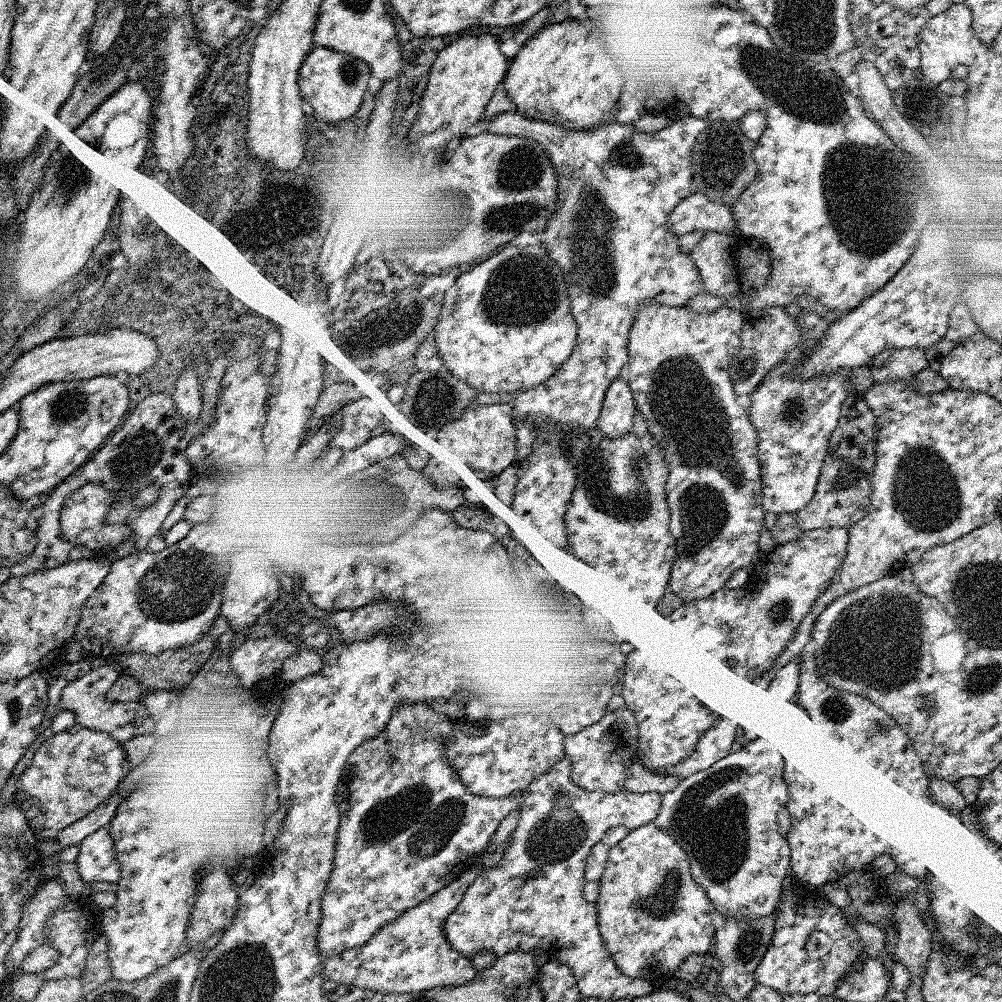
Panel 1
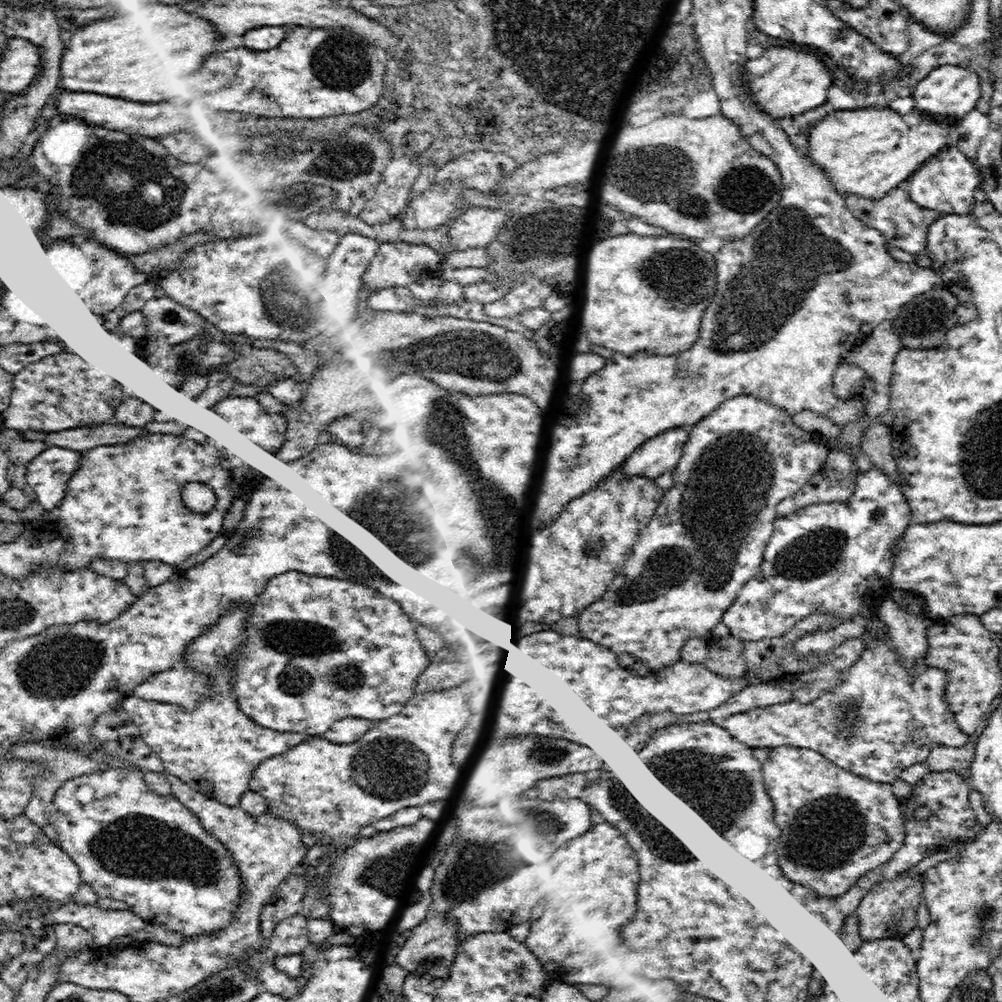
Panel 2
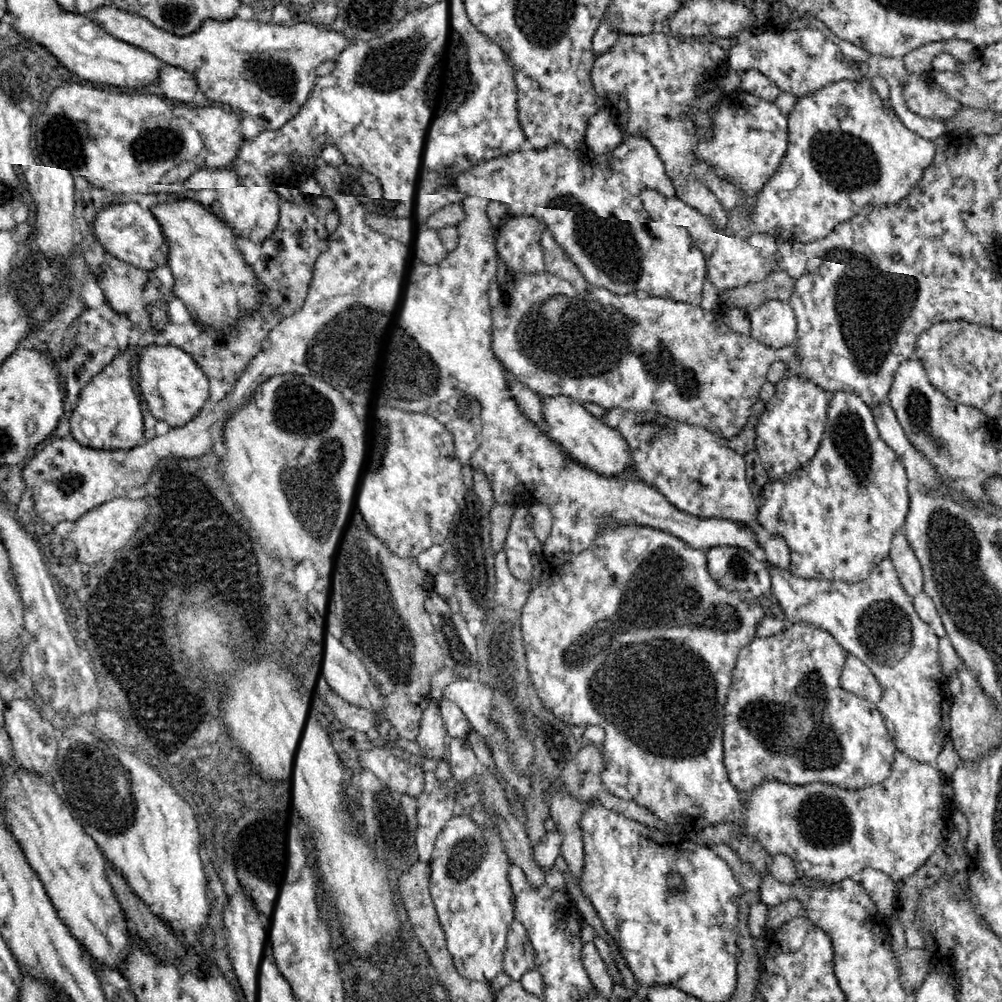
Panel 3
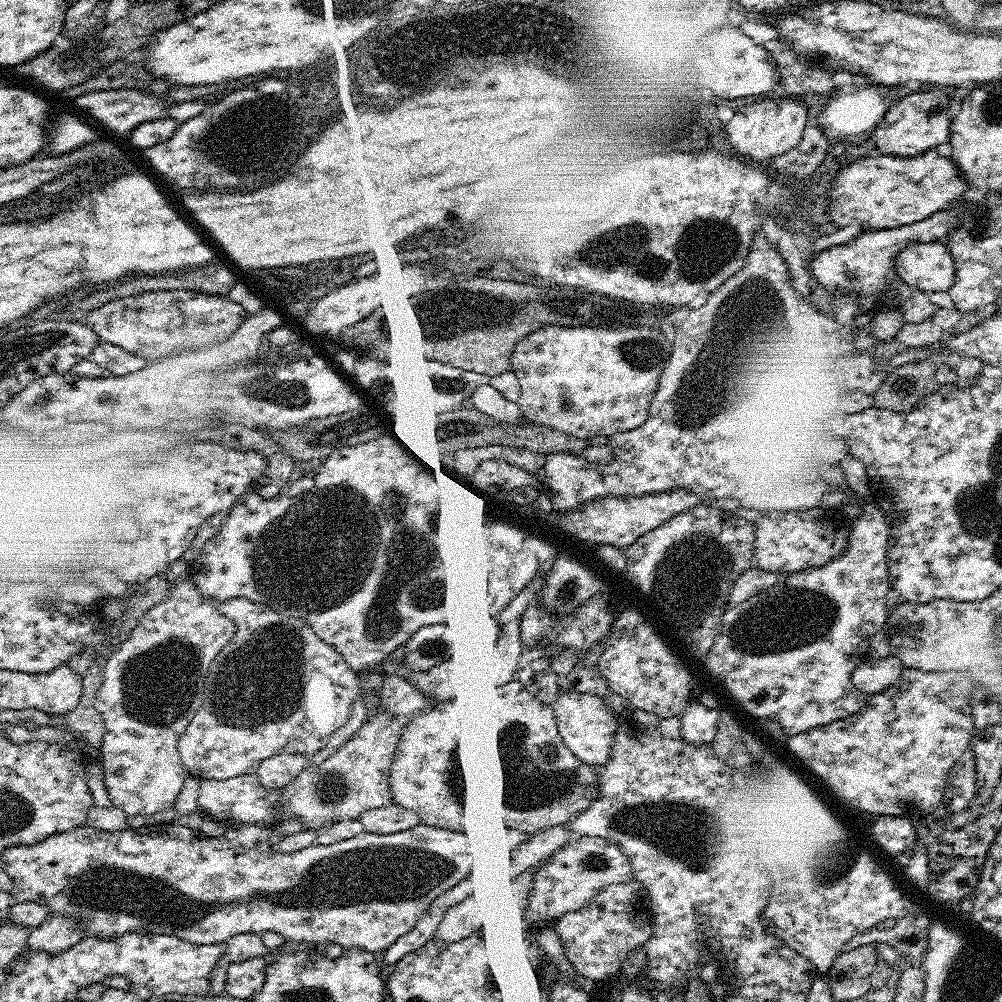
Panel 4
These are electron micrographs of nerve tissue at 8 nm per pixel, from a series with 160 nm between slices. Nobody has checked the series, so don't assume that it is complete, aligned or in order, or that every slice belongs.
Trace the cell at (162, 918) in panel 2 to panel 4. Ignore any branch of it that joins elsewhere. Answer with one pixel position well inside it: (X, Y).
(365, 892)

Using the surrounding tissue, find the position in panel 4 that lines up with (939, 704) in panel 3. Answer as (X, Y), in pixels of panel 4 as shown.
(244, 827)

